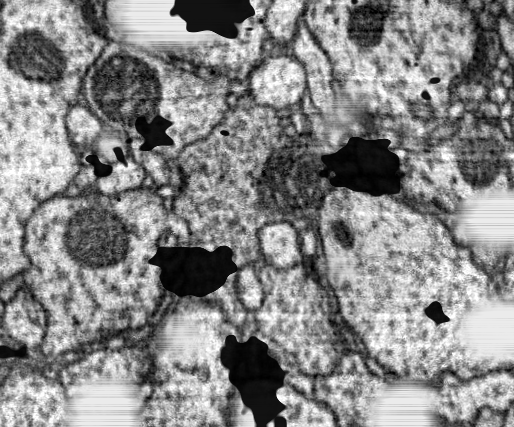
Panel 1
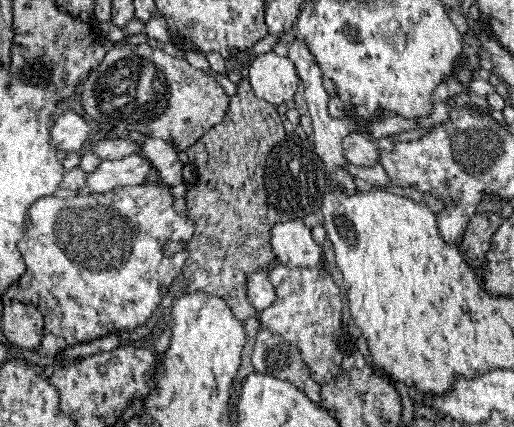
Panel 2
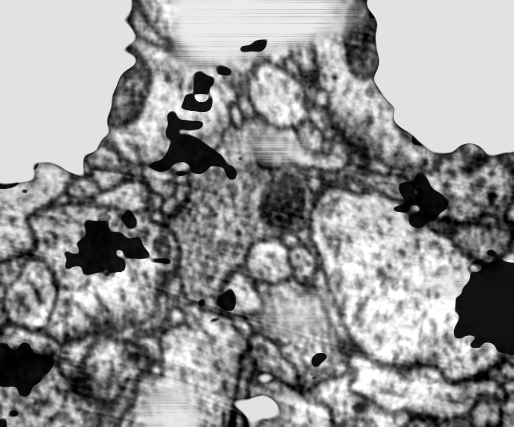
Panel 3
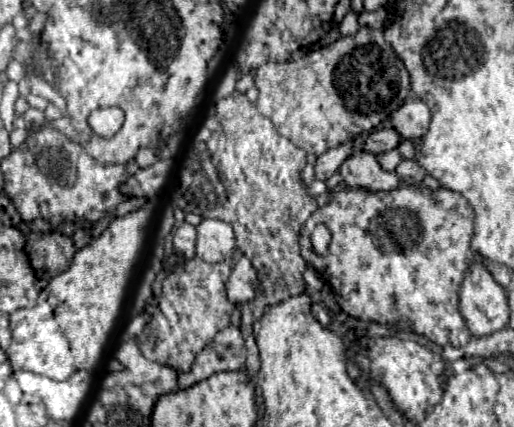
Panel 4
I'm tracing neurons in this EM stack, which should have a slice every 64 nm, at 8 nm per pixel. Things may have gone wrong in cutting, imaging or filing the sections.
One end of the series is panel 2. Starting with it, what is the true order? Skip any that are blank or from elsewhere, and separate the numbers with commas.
2, 1, 4, 3

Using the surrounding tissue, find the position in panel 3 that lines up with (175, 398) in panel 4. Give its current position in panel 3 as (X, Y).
(317, 409)

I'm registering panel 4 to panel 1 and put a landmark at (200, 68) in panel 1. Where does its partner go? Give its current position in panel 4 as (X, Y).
(290, 50)

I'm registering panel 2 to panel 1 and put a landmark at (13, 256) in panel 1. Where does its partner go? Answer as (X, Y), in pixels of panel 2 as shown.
(8, 255)

